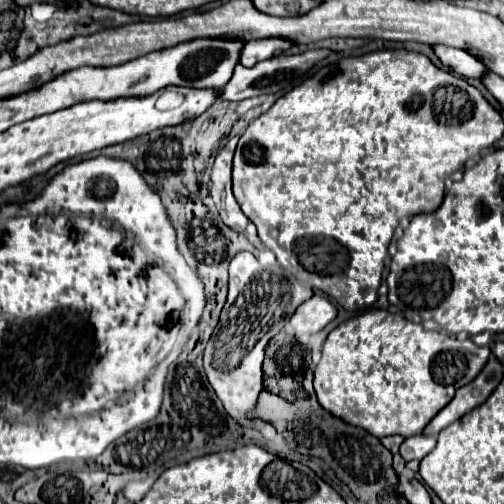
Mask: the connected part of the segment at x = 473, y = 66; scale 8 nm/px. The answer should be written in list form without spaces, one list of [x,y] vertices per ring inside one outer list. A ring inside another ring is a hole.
[[[435,45],[433,49],[435,49],[435,55],[441,59],[441,63],[457,75],[481,81],[481,75],[485,75],[485,71],[489,71],[479,59],[473,59],[473,55],[469,55],[461,49],[445,47],[445,45]]]

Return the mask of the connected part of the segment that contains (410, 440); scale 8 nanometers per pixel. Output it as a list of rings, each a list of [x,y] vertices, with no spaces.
[[[419,433],[419,435],[407,437],[407,439],[401,443],[401,457],[403,457],[405,461],[423,459],[435,445],[437,445],[437,437],[433,437],[433,435]]]

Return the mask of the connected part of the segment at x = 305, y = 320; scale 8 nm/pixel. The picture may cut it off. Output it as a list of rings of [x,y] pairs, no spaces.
[[[313,295],[311,299],[307,299],[297,307],[295,315],[291,317],[291,327],[297,333],[317,333],[335,317],[337,307],[333,305],[333,301],[321,295]]]

